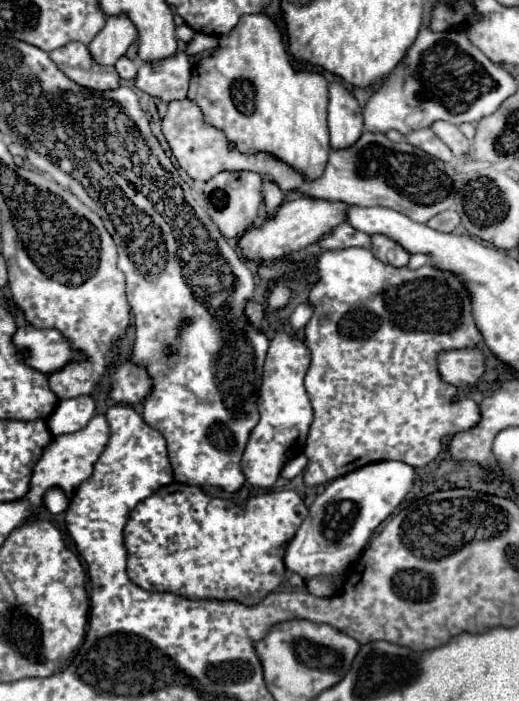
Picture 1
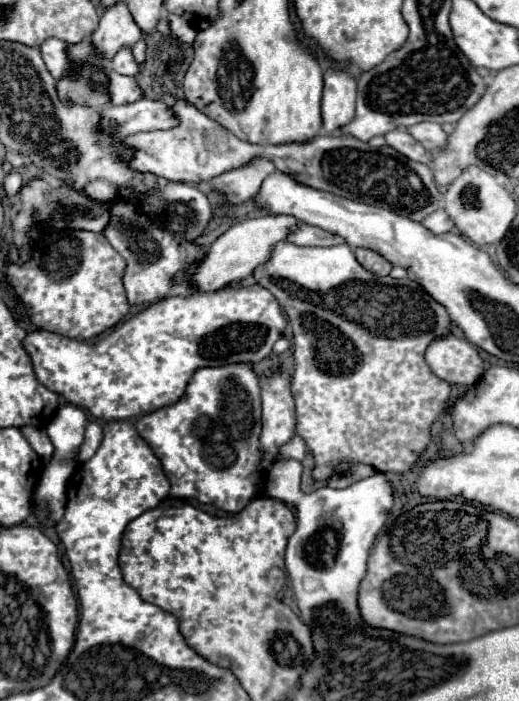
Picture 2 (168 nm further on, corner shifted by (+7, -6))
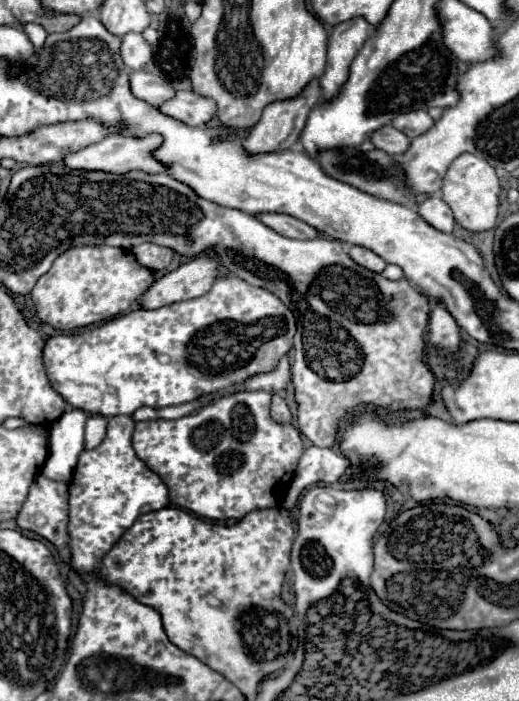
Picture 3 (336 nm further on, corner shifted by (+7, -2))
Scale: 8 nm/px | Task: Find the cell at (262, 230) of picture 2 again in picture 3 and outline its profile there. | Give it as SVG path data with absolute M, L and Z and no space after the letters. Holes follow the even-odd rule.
M213 253L199 255L197 259L179 265L175 271L159 277L141 295L141 309L159 309L171 303L205 295L217 277L217 265L219 263L213 259Z

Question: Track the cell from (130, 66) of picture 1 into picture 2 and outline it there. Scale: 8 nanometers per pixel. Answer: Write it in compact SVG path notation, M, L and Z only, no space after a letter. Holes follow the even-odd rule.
M123 47L115 57L113 61L109 63L109 67L119 73L119 75L137 75L139 71L139 65L133 61L133 55L131 55L131 49L129 47Z

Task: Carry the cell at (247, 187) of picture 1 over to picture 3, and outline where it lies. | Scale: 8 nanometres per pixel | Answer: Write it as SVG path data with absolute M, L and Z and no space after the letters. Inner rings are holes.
M313 79L297 97L269 103L263 109L259 123L245 137L245 149L247 151L283 151L285 147L293 147L299 139L299 133L305 127L309 111L315 107L315 103L319 103L319 97L321 97L321 85L319 85L317 79Z

